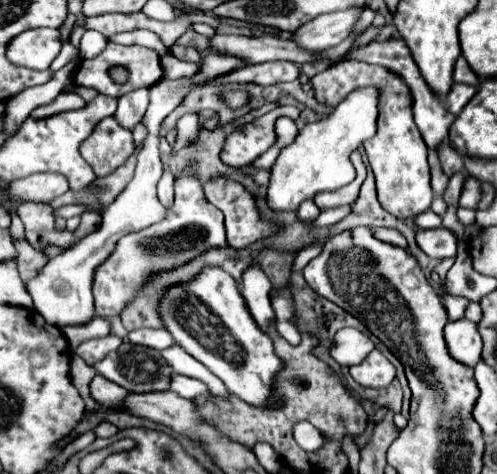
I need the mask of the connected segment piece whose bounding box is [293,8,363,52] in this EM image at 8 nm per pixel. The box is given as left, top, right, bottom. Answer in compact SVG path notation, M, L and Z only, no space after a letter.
M349 8L343 12L317 16L315 20L297 28L293 40L299 40L303 48L315 48L315 52L337 46L353 32L353 26L357 24L361 12L363 8Z

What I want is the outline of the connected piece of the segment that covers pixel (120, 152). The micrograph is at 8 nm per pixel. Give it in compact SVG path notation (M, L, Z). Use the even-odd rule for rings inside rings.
M105 118L81 144L81 156L91 164L97 176L111 174L133 154L131 132L121 128L115 118Z

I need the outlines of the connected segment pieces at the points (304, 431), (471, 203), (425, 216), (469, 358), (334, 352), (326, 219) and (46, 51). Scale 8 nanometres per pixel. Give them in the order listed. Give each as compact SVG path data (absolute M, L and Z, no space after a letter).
M299 422L295 426L295 440L299 442L299 446L305 452L315 452L317 448L321 448L321 446L327 444L327 436L321 434L317 428L313 428L307 422Z
M467 174L467 182L463 184L459 204L465 206L465 208L475 208L479 204L479 200L481 200L481 182Z
M427 210L427 212L423 212L421 216L415 218L415 224L417 224L419 228L439 228L439 226L441 226L441 218L439 218L435 212Z
M461 318L455 322L449 322L445 326L445 340L449 346L449 352L455 360L467 366L475 366L481 360L481 336L477 330L477 324Z
M343 328L335 334L329 354L337 364L353 366L353 364L361 364L373 348L375 346L371 338L365 336L363 332L359 332L357 328Z
M339 206L339 208L329 208L329 210L321 210L321 214L315 220L315 226L329 226L339 222L341 218L345 218L351 212L351 206Z
M35 28L23 32L23 36L15 38L7 46L7 58L13 64L33 68L33 70L47 70L55 56L59 54L63 42L61 32L51 28Z

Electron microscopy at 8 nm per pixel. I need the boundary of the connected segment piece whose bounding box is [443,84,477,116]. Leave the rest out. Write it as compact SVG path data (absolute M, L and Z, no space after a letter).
M453 84L451 92L445 96L445 108L451 112L451 114L459 114L463 110L463 106L475 96L477 88L475 86L469 86L469 84Z

